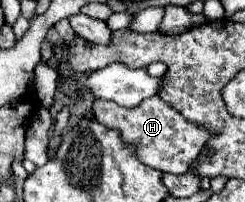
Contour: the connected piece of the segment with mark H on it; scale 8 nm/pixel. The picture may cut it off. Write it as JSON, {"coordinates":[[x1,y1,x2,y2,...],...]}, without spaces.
{"coordinates":[[157,96,147,98,145,102,141,102,141,106,135,108,121,108,115,102,95,100,93,112,103,126,111,130,119,130,121,140,125,140,125,144,129,144,135,150,137,158,143,164,153,166,161,172,185,174,189,170,189,164,201,152,201,148,209,138,209,132,205,128,187,122,181,114,177,114,177,110,167,106]]}

